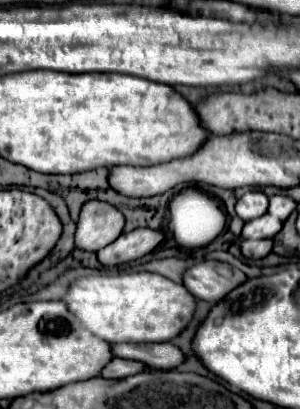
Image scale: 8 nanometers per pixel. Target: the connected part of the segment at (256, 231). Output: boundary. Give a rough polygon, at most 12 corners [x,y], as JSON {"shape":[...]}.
{"shape":[[264,214],[244,224],[242,238],[274,238],[282,220]]}

